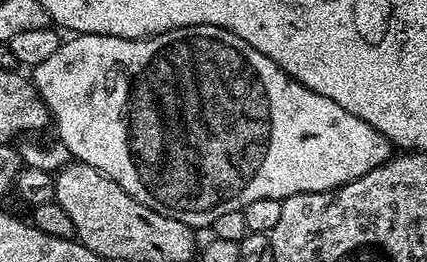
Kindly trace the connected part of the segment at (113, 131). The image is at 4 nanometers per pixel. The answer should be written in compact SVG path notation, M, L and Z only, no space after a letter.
M188 26L173 28L155 36L146 36L143 40L125 40L119 36L104 34L74 34L63 39L62 44L45 62L40 62L32 70L32 83L40 98L50 111L53 127L58 127L57 139L70 151L75 161L92 165L108 178L118 182L129 196L136 198L144 206L164 214L168 218L176 218L176 222L184 222L195 230L205 229L220 214L228 214L228 210L242 211L248 202L256 202L256 198L276 198L285 200L301 192L327 192L333 188L344 186L380 166L392 155L390 139L380 130L368 126L364 118L356 118L356 114L348 114L344 106L336 106L332 98L324 98L324 94L316 94L316 90L308 90L300 82L296 82L272 58L264 58L260 50L248 46L244 38L236 38L236 34L224 30L220 26Z

